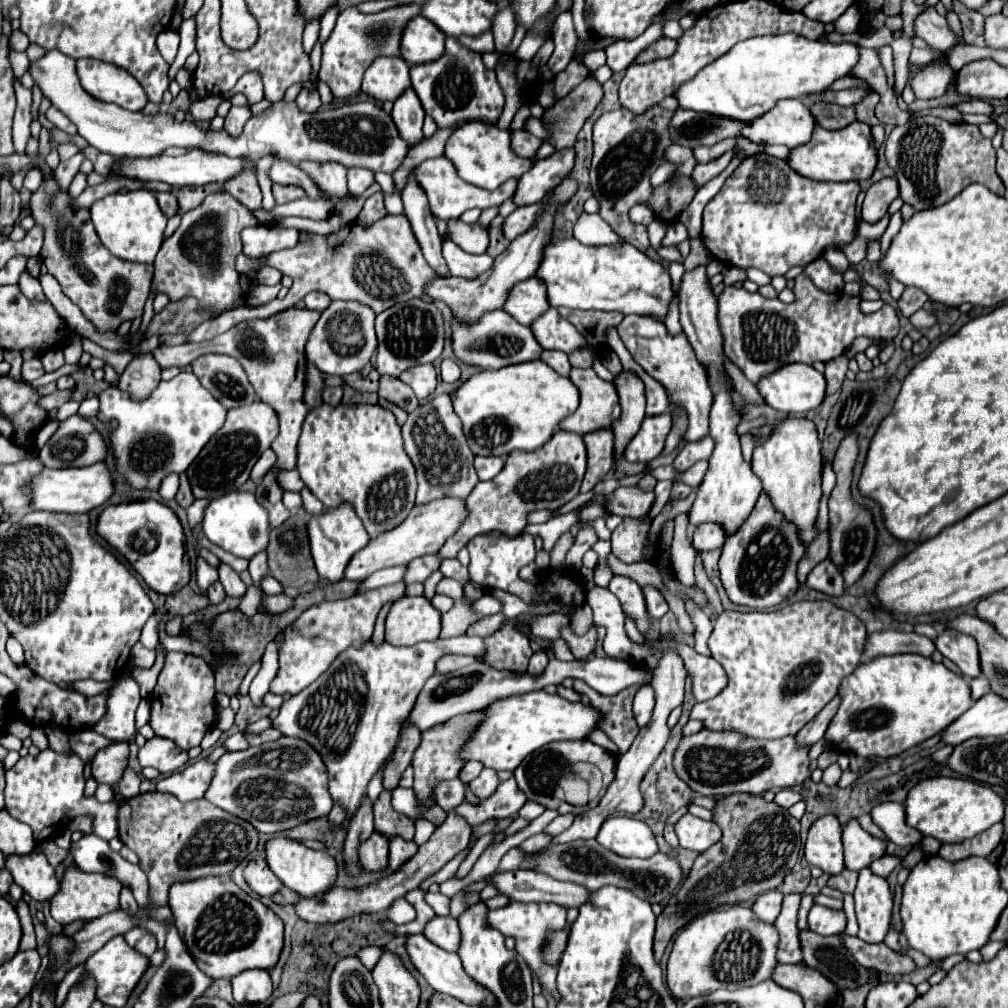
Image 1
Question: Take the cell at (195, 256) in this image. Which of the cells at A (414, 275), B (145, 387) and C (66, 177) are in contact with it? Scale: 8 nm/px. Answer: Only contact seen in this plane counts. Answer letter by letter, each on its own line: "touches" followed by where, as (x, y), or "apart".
A: touches (222, 313)
B: apart
C: apart

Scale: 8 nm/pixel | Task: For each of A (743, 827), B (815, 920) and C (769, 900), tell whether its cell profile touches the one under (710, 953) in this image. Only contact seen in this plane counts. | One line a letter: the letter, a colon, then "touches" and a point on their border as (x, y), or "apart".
A: touches (707, 912)
B: apart
C: touches (759, 917)

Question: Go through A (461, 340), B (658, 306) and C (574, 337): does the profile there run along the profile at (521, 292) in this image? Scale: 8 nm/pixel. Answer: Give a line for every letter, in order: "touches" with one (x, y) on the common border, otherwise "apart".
A: touches (515, 319)
B: touches (546, 290)
C: touches (540, 316)

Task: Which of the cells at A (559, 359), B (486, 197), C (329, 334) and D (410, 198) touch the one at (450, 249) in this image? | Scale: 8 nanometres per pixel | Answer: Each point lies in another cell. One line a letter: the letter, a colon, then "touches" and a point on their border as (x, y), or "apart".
A: apart
B: apart
C: apart
D: touches (444, 258)

